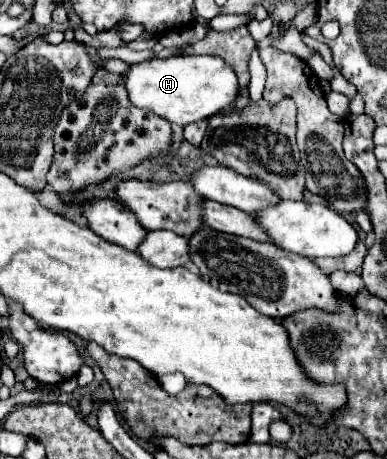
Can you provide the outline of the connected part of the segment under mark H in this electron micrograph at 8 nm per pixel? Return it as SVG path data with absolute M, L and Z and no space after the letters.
M178 54L172 58L144 60L128 66L128 70L122 74L122 84L136 108L152 110L156 116L180 126L200 122L220 112L236 98L238 92L234 70L224 60L214 56Z

